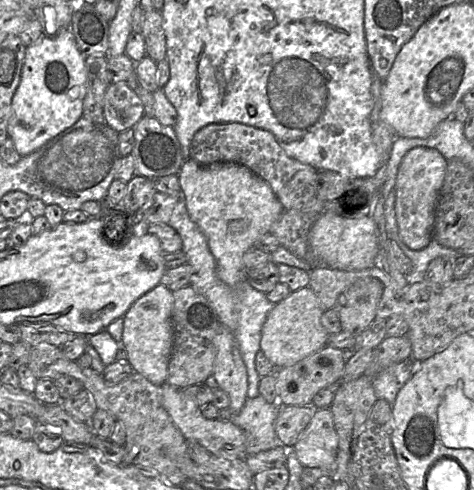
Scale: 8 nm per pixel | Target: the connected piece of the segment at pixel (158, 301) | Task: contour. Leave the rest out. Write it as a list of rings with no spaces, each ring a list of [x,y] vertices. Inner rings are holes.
[[[158,284],[138,298],[124,314],[122,342],[128,354],[128,362],[134,371],[157,386],[166,383],[168,363],[173,344],[172,292]]]

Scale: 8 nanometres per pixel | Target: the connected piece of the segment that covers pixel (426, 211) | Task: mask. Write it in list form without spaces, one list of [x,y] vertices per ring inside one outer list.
[[[429,147],[409,150],[400,164],[396,179],[395,214],[400,238],[412,250],[425,248],[432,239],[435,210],[446,168],[444,156]]]

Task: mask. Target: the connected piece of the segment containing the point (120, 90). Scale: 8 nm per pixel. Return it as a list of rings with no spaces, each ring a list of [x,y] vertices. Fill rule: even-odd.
[[[126,82],[110,83],[103,102],[106,124],[118,133],[134,127],[144,116],[144,107]]]

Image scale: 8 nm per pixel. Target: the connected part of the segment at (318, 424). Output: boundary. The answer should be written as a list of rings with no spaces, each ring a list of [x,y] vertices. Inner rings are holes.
[[[329,408],[316,409],[312,419],[294,445],[296,457],[304,467],[335,468],[338,435]]]

